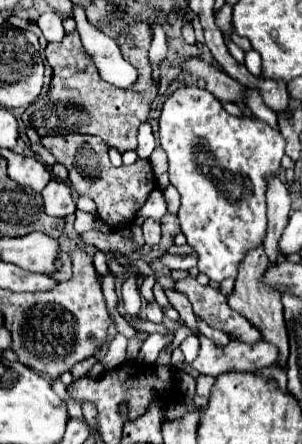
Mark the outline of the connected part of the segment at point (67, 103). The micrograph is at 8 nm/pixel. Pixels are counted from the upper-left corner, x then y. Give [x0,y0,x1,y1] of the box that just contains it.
[25,24,157,152]

